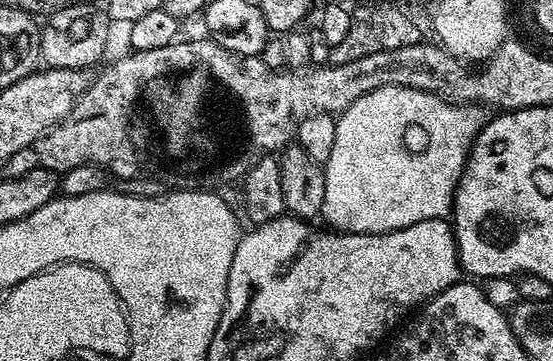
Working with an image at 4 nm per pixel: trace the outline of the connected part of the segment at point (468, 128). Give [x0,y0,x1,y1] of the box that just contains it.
[322,87,486,235]

